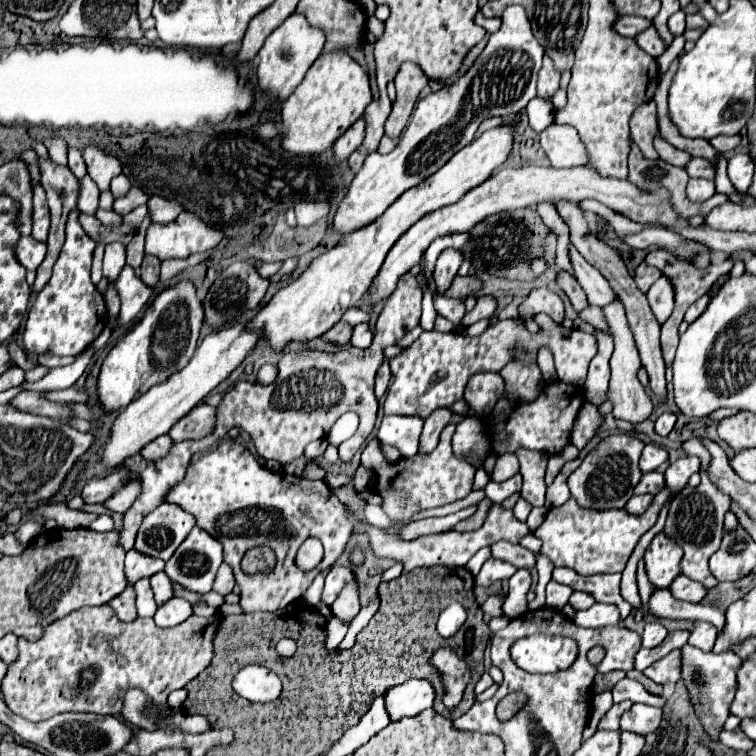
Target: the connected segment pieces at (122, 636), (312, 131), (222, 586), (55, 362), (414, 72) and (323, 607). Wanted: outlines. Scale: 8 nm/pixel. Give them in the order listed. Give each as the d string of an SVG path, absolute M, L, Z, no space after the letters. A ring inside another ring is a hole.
M106 604L84 606L48 624L42 636L34 642L18 638L18 660L8 664L8 672L2 680L2 698L14 714L30 722L42 722L60 712L120 716L120 708L124 708L124 692L134 686L140 688L152 704L166 704L168 698L172 708L170 714L164 716L164 722L160 722L160 712L152 718L158 728L174 726L192 734L206 732L210 724L204 716L184 716L178 708L186 698L184 686L188 680L198 676L212 660L212 638L218 622L220 618L216 616L200 618L192 614L176 628L160 628L154 618L122 622Z
M346 52L322 54L306 72L302 84L282 104L282 124L290 124L290 130L286 130L280 136L280 146L294 156L320 156L320 152L326 152L328 148L332 148L334 140L338 140L338 136L344 134L346 128L352 126L362 116L364 108L370 102L372 102L372 94L370 94L366 70L356 60L352 60Z
M222 564L218 570L218 576L216 576L216 582L214 582L214 590L224 596L224 594L232 592L234 584L236 584L236 580L232 576L232 568L228 568L228 564Z
M40 356L38 364L44 364L46 368L54 368L54 366L66 366L70 362L74 362L78 356L67 356L67 358L60 358L60 356Z
M412 62L402 64L402 68L396 76L396 100L392 102L392 112L384 126L388 138L398 138L402 134L402 130L406 128L408 118L416 106L420 90L426 86L428 86L428 78L416 64L412 64Z
M332 566L330 568L330 572L325 577L322 604L318 606L318 610L324 614L324 617L329 617L330 604L336 600L336 596L340 596L340 592L344 590L346 584L354 581L357 588L360 587L357 575L352 568L346 568L346 566Z

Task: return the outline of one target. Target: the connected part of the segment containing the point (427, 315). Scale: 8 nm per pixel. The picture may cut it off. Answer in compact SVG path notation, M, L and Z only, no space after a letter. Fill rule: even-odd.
M428 286L428 290L424 292L424 300L422 300L422 322L420 322L420 326L422 326L424 330L432 330L434 316L436 316L436 310L434 310L432 292L430 292L430 286Z

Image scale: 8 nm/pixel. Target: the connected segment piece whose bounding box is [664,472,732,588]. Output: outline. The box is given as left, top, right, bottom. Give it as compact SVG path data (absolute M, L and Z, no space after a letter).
M700 472L702 482L700 486L692 488L686 486L684 492L680 492L672 504L670 504L670 512L666 518L666 526L664 526L664 534L672 536L672 540L676 540L676 544L680 544L680 548L684 550L684 558L680 562L680 570L684 576L688 576L690 580L696 580L700 584L704 584L706 588L716 586L718 582L714 580L714 576L708 570L708 558L718 550L720 540L722 540L722 528L724 528L724 514L726 510L730 510L732 498L722 494L706 476L706 472Z

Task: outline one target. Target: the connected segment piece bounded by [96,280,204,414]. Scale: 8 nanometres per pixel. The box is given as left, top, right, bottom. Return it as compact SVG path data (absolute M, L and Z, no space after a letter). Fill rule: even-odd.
M184 280L160 292L144 312L142 320L108 352L96 384L100 408L106 414L118 412L152 386L164 384L164 380L184 368L194 354L202 320L202 302L198 300L192 282Z

